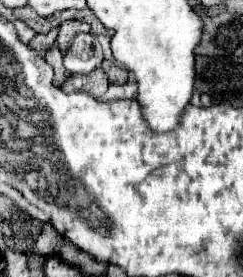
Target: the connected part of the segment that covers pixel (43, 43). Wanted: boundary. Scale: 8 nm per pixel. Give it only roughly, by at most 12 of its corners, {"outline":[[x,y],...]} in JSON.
{"outline":[[58,28],[50,34],[36,34],[30,48],[44,56],[54,46]]}

